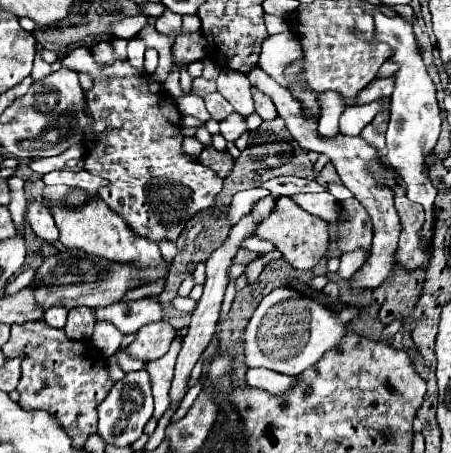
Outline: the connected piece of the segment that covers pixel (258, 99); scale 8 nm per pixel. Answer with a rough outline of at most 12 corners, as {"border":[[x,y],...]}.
{"border":[[251,87],[255,111],[261,119],[275,119],[273,101]]}

